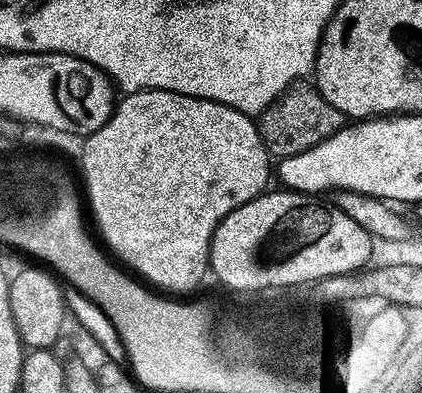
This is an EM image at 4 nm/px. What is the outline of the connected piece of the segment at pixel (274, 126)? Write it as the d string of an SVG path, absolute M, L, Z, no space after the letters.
M302 79L290 86L262 112L257 119L259 135L269 155L287 158L316 147L323 139L328 139L343 126L347 118L339 109L325 101L314 84Z

